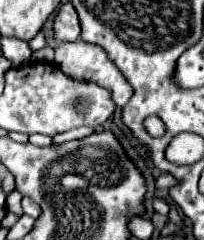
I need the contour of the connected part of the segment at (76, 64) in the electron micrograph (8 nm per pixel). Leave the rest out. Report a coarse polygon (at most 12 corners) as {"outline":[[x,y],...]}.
{"outline":[[59,44],[55,66],[107,88],[119,108],[133,94],[121,70],[95,44]]}

